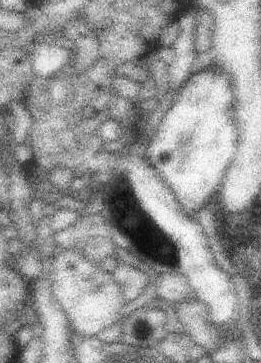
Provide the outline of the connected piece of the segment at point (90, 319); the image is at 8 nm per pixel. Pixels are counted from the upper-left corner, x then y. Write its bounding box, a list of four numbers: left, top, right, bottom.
[52,248,127,337]

